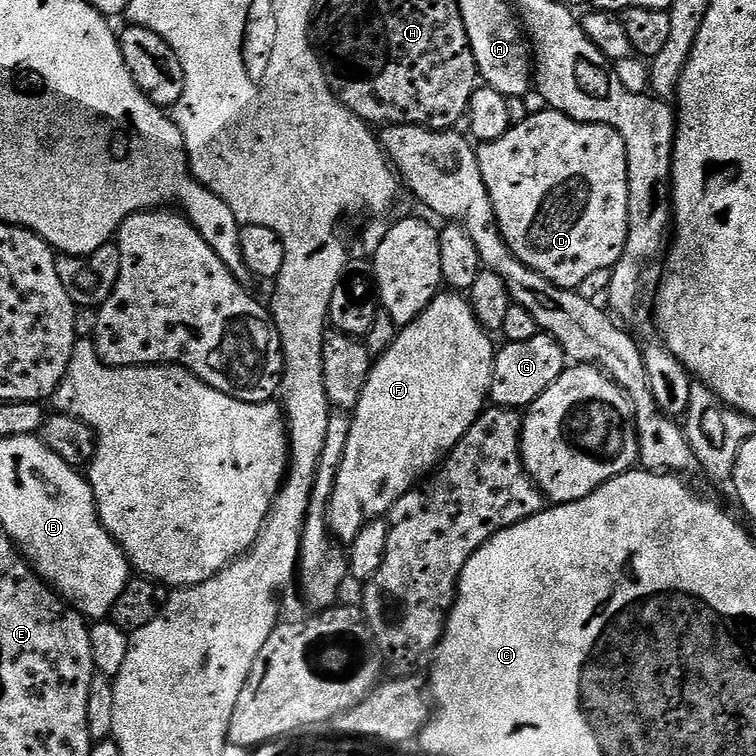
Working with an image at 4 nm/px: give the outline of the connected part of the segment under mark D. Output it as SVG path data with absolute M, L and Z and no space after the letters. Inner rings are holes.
M561 112L545 113L540 156L528 156L527 138L520 130L510 130L502 138L481 143L476 157L510 250L530 270L538 270L558 286L576 290L591 276L615 268L624 253L628 237L628 147L622 142L622 134L610 126L583 124Z

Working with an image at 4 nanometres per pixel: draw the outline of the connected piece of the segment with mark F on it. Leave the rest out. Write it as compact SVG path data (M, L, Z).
M452 290L441 291L417 320L397 331L390 350L373 363L362 398L351 413L350 442L346 442L346 454L342 454L342 466L328 503L328 527L333 536L351 542L366 521L387 517L395 504L417 487L470 430L492 390L498 351L492 340L478 322L471 303Z

